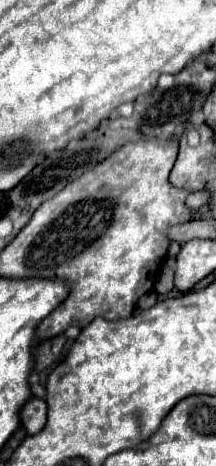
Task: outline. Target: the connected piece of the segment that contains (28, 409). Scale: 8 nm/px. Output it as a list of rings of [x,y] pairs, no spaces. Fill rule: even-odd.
[[[28,397],[28,401],[20,409],[20,421],[28,435],[38,433],[46,425],[46,401],[38,397]]]

